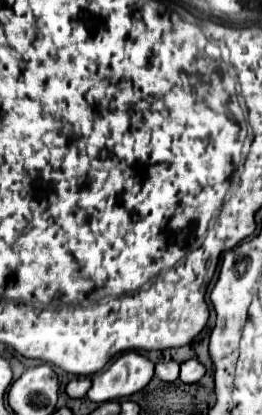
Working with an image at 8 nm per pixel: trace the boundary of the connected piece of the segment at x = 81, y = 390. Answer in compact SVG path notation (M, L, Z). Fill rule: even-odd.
M75 377L67 383L67 395L69 397L85 397L91 387L91 377Z

